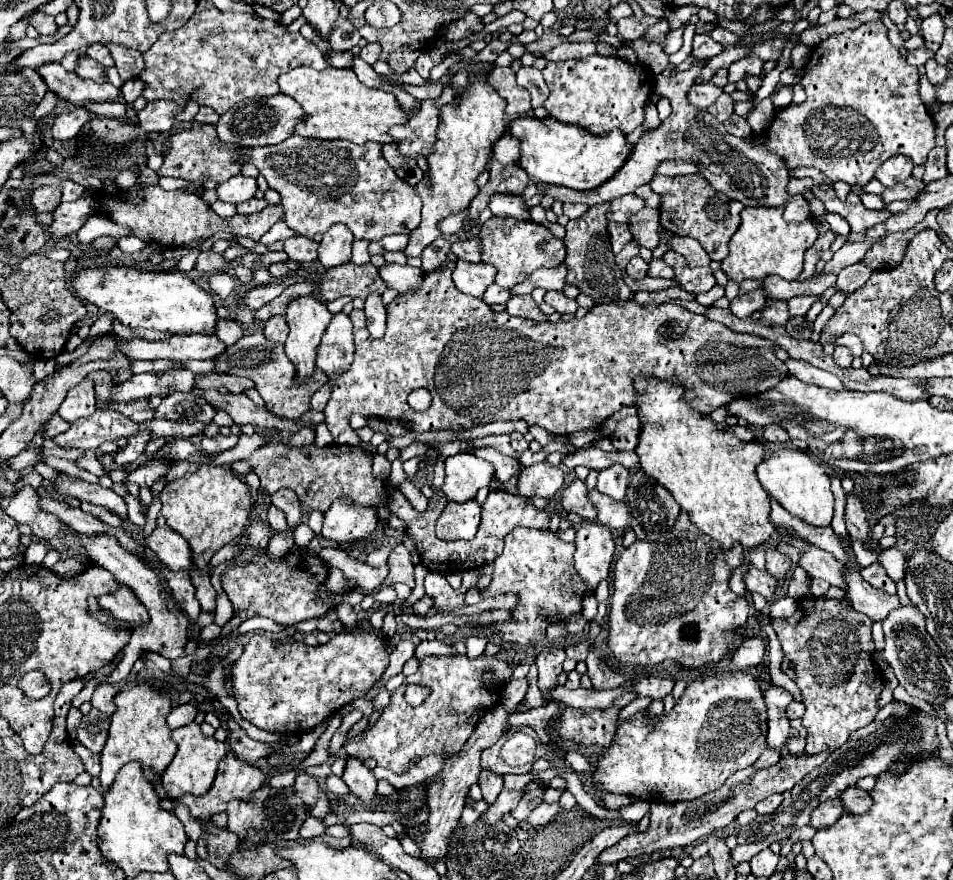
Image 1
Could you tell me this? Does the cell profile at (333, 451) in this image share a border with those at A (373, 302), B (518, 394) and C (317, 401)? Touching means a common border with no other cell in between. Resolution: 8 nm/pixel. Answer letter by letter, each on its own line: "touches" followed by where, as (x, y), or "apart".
A: apart
B: touches (347, 445)
C: apart

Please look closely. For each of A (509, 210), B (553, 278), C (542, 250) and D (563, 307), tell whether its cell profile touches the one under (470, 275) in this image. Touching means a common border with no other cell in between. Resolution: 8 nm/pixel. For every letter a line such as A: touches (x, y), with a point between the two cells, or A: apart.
A: apart
B: apart
C: touches (493, 266)
D: apart

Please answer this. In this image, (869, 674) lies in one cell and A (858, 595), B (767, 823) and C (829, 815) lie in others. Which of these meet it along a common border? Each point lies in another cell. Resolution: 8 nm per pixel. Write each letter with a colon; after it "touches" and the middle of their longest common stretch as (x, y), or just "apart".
A: touches (858, 611)
B: touches (851, 733)
C: apart

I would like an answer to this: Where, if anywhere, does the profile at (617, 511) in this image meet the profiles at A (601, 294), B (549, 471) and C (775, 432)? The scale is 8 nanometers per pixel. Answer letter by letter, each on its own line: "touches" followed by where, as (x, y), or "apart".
A: apart
B: apart
C: apart

